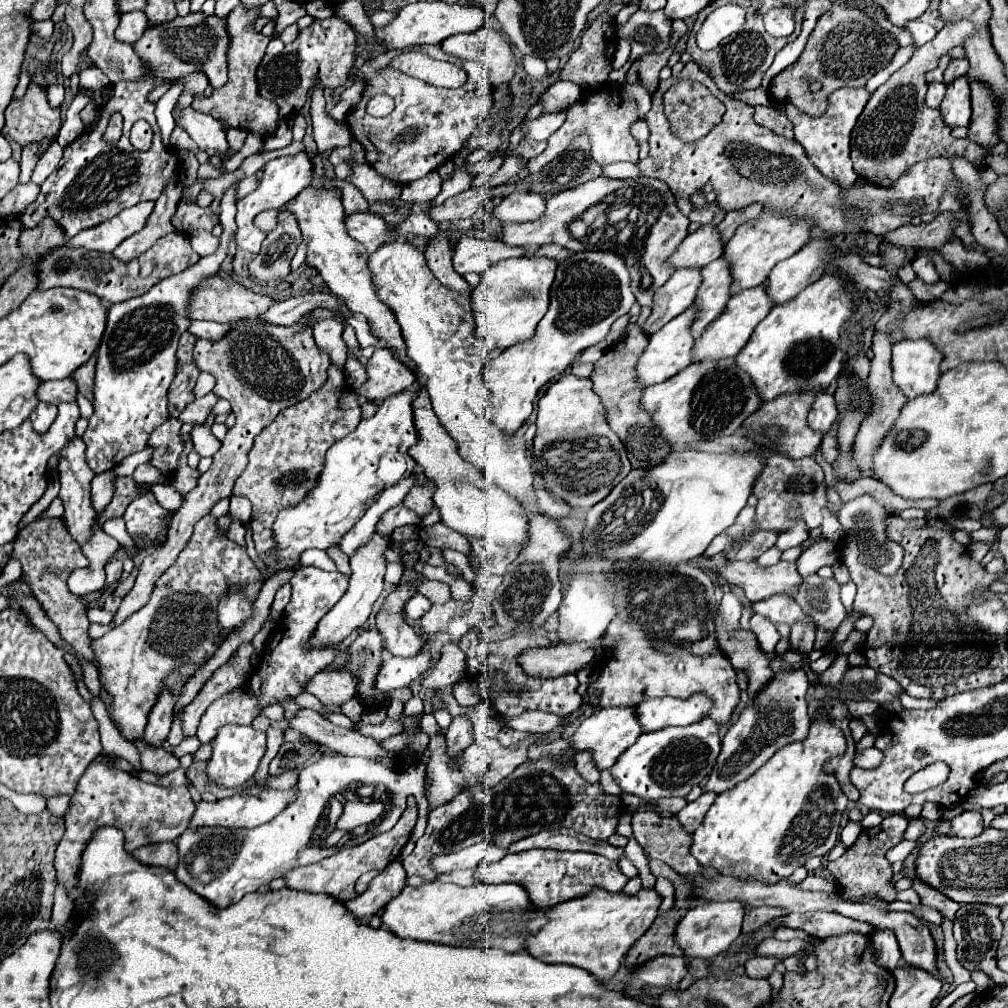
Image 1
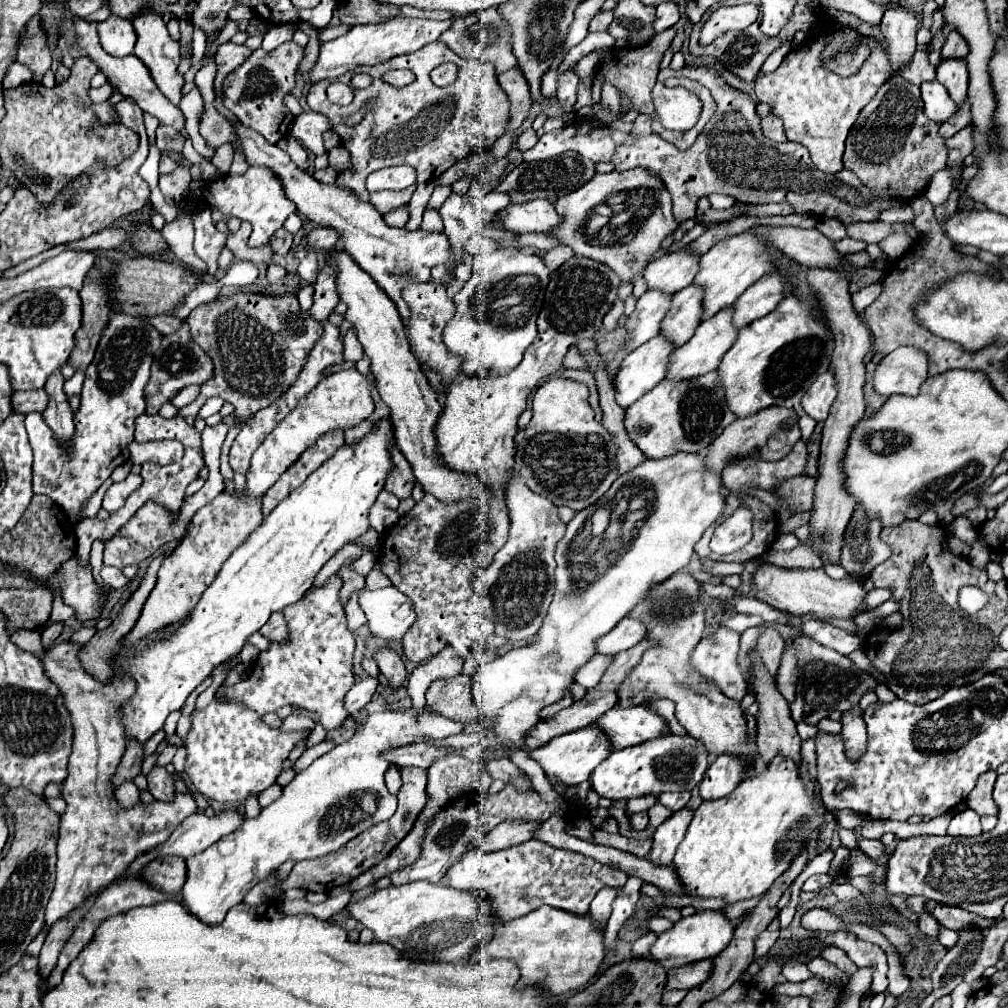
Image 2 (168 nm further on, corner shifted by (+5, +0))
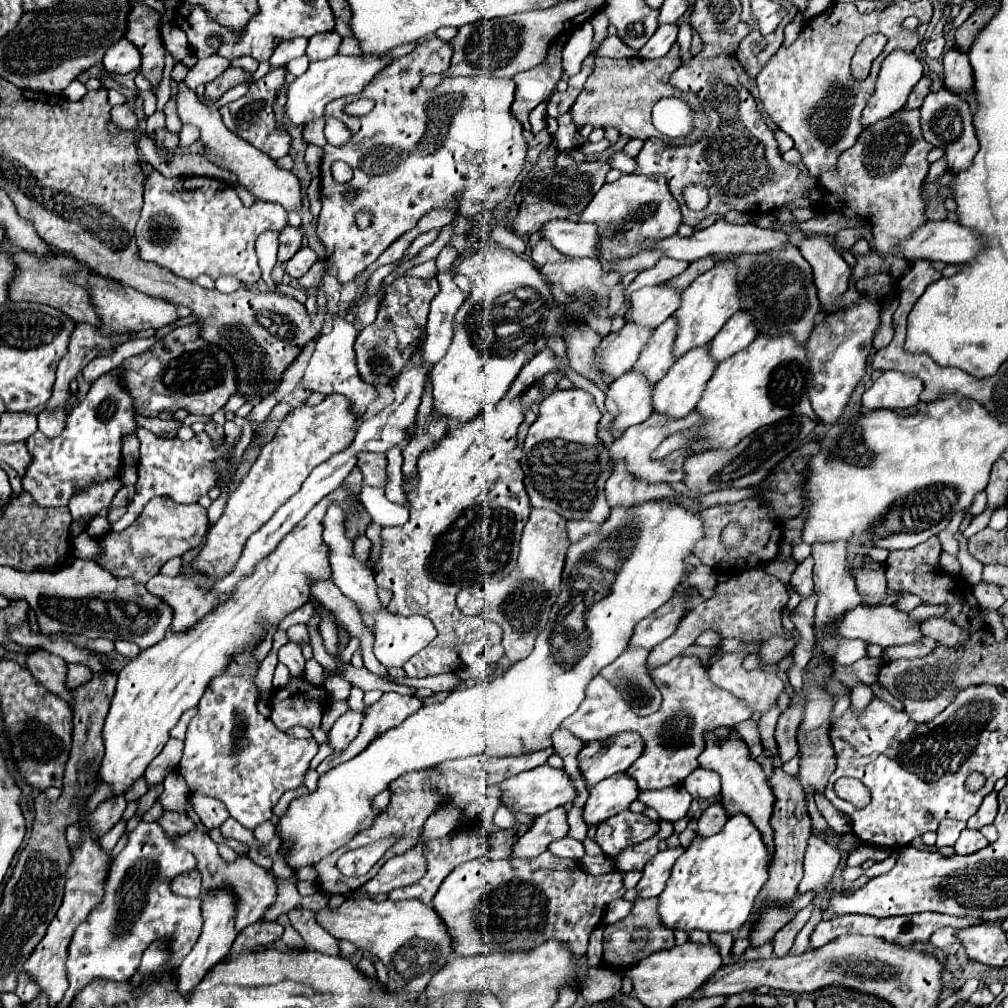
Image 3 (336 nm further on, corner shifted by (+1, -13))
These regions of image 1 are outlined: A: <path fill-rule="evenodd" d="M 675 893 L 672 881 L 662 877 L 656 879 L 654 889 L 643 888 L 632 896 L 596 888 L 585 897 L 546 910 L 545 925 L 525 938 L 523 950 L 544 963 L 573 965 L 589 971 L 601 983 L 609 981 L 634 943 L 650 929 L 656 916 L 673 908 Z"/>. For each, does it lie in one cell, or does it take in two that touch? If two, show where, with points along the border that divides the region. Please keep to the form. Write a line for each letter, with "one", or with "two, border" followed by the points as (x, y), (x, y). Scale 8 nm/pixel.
A: two, border (654, 888), (661, 899), (658, 907), (659, 913)

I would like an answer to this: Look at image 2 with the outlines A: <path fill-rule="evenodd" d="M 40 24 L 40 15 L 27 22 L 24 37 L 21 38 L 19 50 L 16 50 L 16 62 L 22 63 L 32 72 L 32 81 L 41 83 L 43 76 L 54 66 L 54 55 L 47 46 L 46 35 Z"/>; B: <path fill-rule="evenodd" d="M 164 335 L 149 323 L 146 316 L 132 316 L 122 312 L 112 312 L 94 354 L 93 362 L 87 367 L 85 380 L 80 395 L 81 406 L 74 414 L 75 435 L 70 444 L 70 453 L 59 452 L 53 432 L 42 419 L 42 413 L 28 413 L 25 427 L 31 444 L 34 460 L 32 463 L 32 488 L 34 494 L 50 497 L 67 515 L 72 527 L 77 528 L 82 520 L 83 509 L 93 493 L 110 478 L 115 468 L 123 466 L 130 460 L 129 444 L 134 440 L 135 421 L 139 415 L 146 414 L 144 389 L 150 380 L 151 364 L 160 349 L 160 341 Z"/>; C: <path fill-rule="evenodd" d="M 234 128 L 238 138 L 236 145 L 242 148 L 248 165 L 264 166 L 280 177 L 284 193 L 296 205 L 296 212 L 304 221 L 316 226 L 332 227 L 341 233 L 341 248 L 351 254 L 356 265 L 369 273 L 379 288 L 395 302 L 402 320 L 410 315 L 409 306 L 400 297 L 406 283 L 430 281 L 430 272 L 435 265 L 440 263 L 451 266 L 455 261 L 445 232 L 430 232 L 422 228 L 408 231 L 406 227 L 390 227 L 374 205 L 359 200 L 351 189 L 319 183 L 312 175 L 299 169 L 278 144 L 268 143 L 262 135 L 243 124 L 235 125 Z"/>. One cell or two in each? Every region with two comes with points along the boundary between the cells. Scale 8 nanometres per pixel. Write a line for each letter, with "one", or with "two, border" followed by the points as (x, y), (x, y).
A: one
B: one
C: one

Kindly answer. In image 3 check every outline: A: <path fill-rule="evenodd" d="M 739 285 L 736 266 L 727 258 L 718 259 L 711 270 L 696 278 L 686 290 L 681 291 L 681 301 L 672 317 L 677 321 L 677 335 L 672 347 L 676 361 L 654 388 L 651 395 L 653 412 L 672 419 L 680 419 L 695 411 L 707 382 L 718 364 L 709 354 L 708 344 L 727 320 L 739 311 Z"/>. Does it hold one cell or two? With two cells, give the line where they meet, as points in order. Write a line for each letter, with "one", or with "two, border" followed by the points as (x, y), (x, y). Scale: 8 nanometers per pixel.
A: two, border (707, 345), (692, 347), (676, 359)

